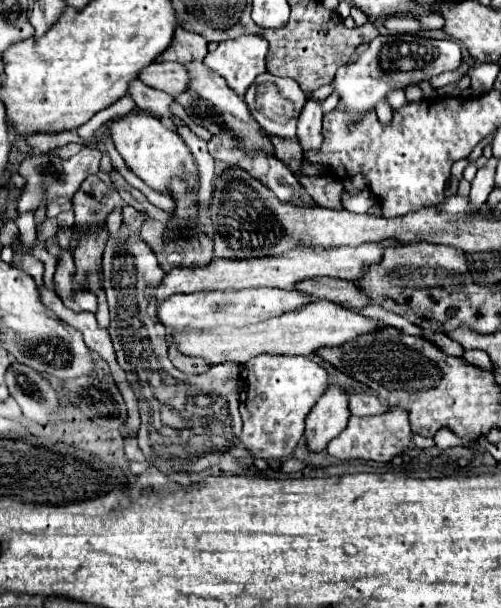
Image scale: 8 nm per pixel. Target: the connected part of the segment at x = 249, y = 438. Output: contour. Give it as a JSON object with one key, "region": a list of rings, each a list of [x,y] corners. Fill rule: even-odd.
{"region":[[[261,354],[241,366],[243,374],[243,432],[241,444],[253,458],[287,458],[303,436],[305,416],[327,388],[327,372],[305,356]]]}

